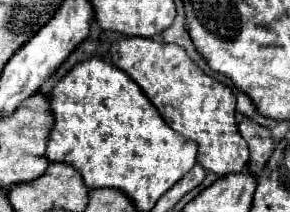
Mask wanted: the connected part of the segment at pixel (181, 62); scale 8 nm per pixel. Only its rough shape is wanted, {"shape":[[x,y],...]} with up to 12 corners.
{"shape":[[121,38],[111,64],[139,84],[197,162],[239,174],[249,148],[231,88],[177,44]]}

